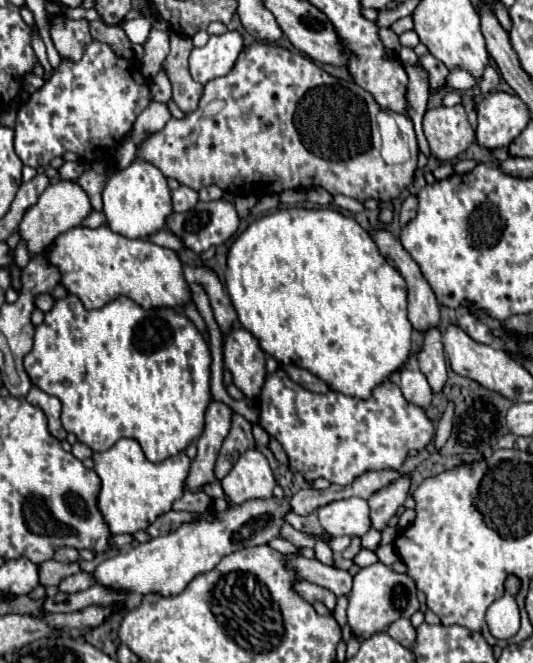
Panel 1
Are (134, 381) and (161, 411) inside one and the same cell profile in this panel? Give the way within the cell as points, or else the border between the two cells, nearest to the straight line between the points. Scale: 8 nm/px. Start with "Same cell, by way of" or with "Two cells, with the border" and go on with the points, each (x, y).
Same cell, by way of (145, 400), (155, 410)

